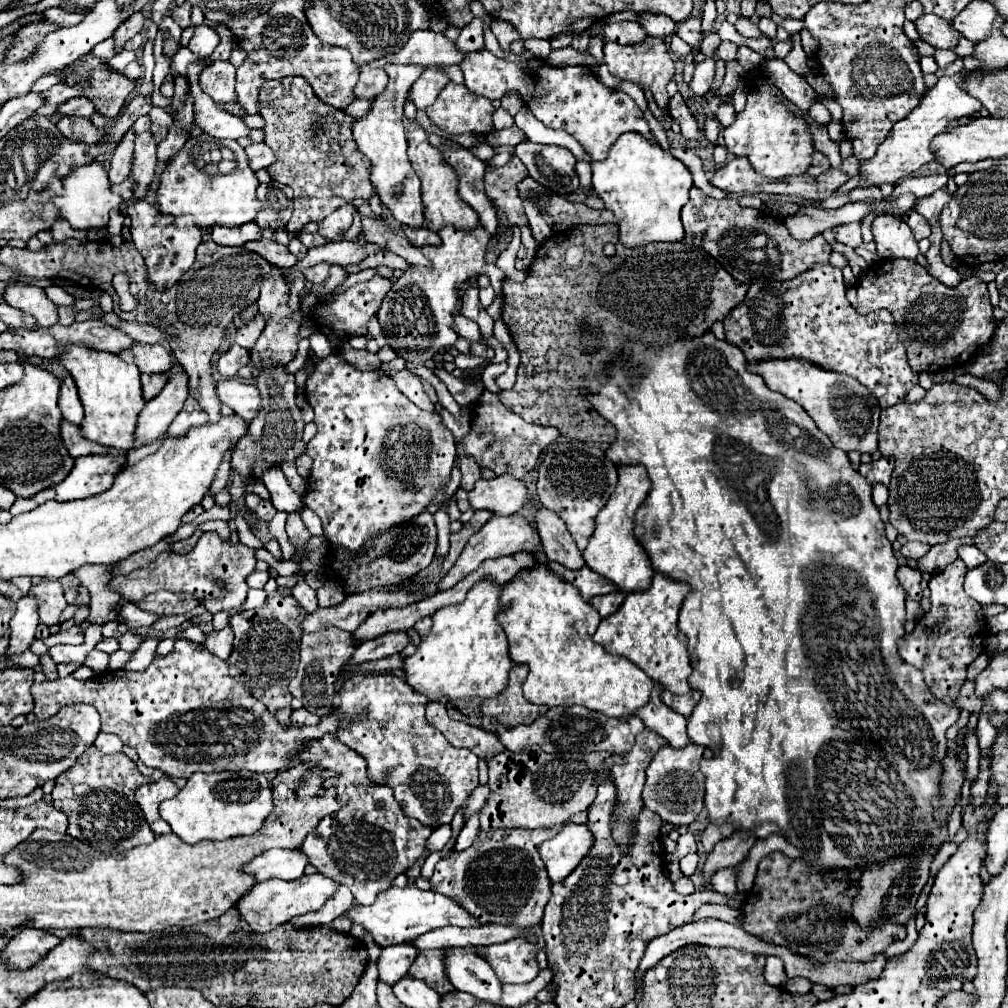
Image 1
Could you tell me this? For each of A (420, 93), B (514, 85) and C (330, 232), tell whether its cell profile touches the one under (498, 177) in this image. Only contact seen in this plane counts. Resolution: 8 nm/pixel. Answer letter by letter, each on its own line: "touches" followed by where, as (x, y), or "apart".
A: apart
B: apart
C: apart

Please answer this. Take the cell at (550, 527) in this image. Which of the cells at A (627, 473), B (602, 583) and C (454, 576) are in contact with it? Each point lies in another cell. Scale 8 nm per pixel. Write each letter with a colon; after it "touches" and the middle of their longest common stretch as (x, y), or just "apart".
A: touches (582, 557)
B: touches (566, 567)
C: touches (538, 534)

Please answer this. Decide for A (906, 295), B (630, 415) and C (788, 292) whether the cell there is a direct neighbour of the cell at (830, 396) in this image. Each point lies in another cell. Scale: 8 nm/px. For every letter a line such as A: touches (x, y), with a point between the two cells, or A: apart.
A: apart
B: touches (798, 405)
C: touches (826, 369)

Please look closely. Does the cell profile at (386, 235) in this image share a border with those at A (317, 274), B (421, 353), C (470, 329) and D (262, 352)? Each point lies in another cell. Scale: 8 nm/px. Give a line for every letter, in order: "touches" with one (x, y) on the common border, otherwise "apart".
A: apart
B: touches (427, 260)
C: apart
D: apart

